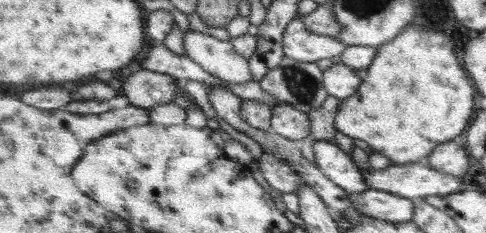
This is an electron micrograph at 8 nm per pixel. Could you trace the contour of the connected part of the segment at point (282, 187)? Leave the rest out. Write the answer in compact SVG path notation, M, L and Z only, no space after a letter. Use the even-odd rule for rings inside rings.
M263 151L263 155L255 163L259 165L263 179L271 187L279 189L283 195L285 193L297 193L297 189L301 187L301 181L299 181L299 175L295 173L295 169L291 165L287 165L281 157Z

